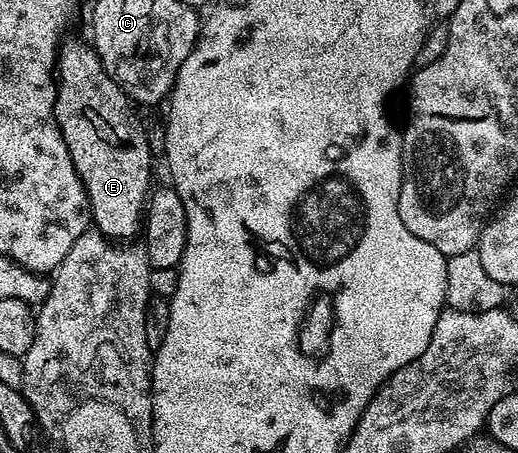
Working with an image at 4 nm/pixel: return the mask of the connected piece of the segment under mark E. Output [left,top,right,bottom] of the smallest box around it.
[53,39,151,243]

